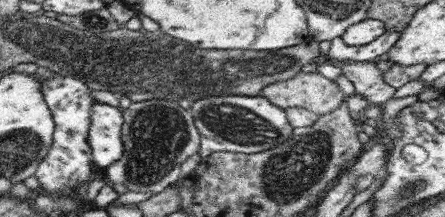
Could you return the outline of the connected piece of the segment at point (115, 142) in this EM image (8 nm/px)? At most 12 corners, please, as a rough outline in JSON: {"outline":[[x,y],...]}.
{"outline":[[97,102],[89,145],[102,172],[126,151],[125,113]]}

